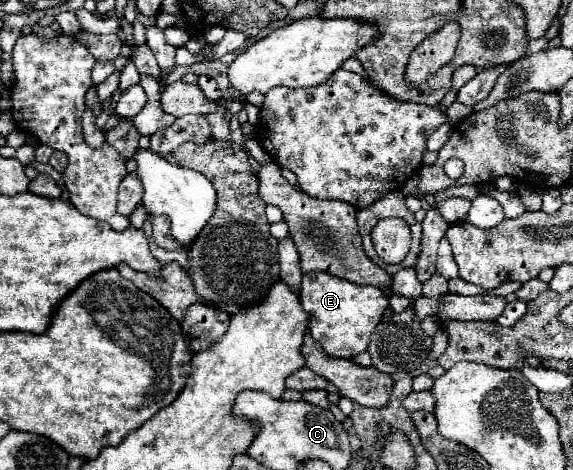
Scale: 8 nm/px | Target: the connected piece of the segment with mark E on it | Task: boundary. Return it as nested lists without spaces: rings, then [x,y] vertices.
[[[304,273],[300,285],[300,299],[306,313],[310,313],[308,331],[322,349],[332,357],[354,359],[358,353],[366,351],[372,329],[380,323],[384,311],[388,309],[388,299],[378,287],[360,287],[346,279],[334,277],[330,273]]]

